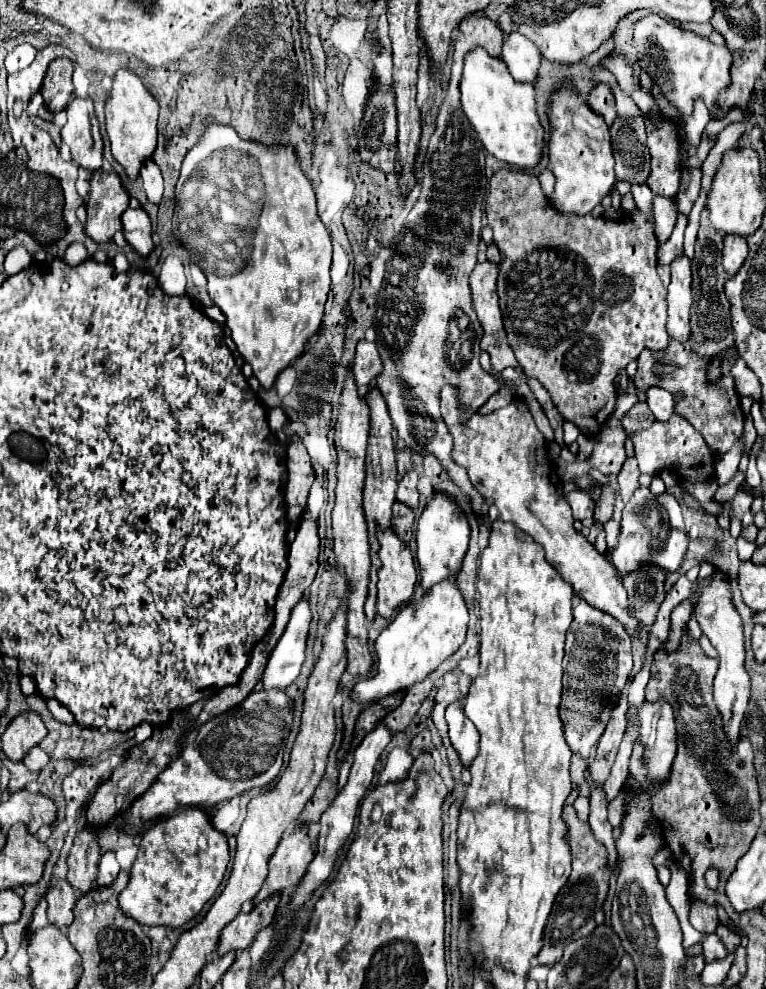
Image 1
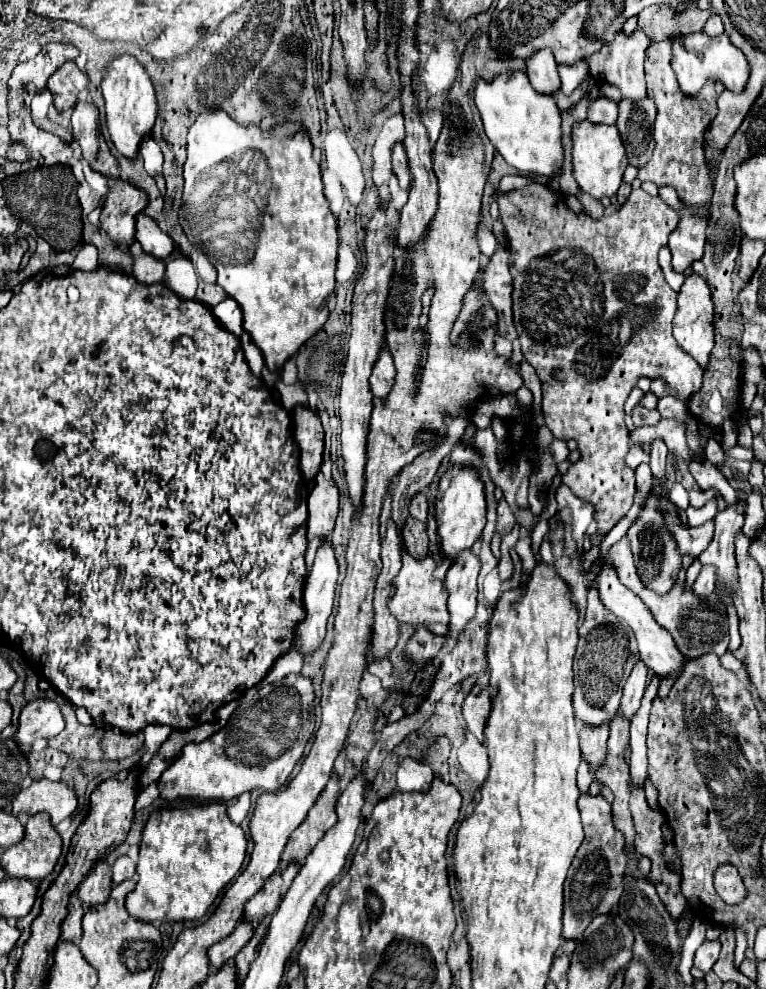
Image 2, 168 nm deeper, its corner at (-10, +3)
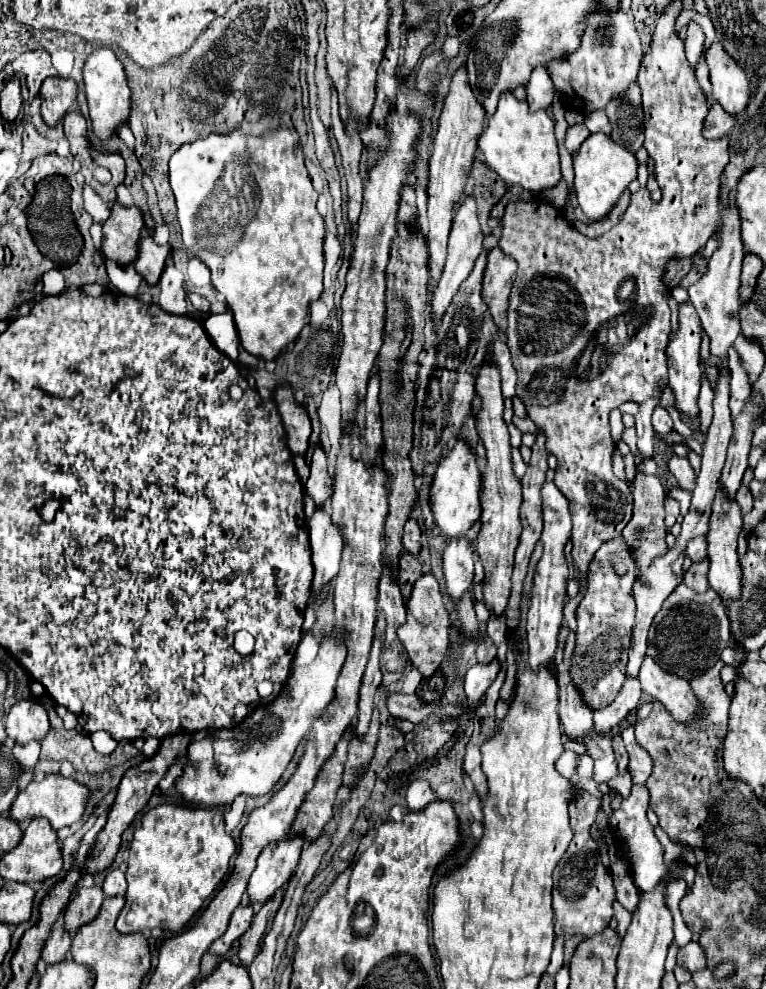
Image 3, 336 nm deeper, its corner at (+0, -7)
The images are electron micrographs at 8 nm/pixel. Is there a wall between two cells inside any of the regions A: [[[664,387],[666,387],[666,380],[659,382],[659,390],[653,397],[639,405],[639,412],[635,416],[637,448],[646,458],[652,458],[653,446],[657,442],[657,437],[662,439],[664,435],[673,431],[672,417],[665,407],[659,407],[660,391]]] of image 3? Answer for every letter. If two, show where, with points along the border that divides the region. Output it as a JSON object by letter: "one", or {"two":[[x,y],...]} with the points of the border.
{"A":{"two":[[658,407],[650,417],[656,437]]}}

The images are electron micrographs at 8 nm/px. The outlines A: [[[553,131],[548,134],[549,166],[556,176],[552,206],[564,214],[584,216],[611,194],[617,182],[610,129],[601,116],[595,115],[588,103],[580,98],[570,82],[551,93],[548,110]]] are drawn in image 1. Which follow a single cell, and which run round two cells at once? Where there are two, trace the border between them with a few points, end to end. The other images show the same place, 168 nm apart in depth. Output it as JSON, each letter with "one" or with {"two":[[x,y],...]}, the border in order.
{"A":"one"}

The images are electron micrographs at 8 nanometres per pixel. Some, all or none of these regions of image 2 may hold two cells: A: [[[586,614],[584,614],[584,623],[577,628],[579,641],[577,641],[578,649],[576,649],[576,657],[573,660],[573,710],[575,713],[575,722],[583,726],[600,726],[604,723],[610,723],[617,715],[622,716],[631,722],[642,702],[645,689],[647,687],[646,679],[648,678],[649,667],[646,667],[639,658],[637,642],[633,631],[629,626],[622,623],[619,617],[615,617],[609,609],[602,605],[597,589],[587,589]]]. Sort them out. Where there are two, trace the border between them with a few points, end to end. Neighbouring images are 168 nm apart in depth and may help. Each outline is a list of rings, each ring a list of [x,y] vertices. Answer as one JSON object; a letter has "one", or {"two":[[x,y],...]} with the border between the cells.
{"A":{"two":[[639,658],[633,664],[622,687],[619,713]]}}

